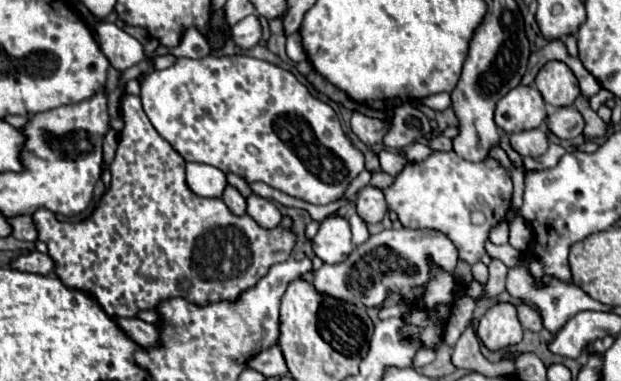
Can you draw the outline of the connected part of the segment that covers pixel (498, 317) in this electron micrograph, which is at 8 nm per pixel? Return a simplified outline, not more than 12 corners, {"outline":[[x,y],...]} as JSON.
{"outline":[[497,302],[479,320],[489,350],[519,344],[523,326],[511,302]]}

